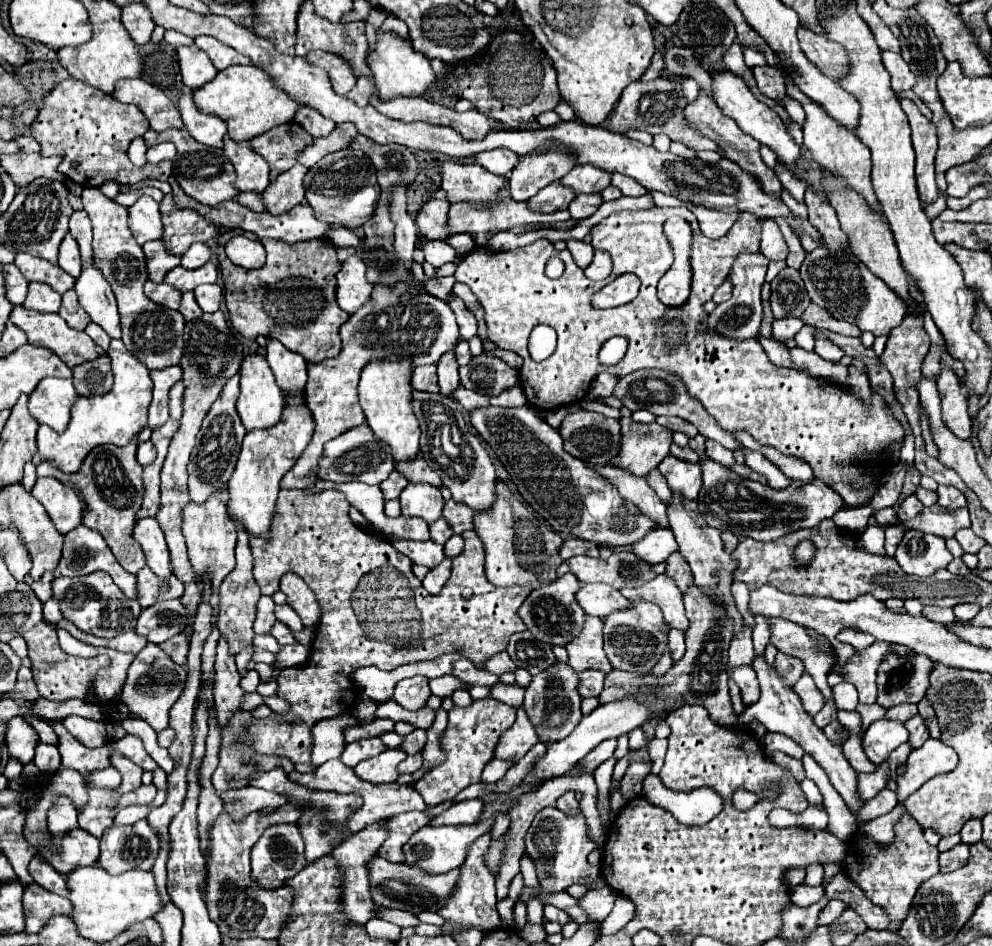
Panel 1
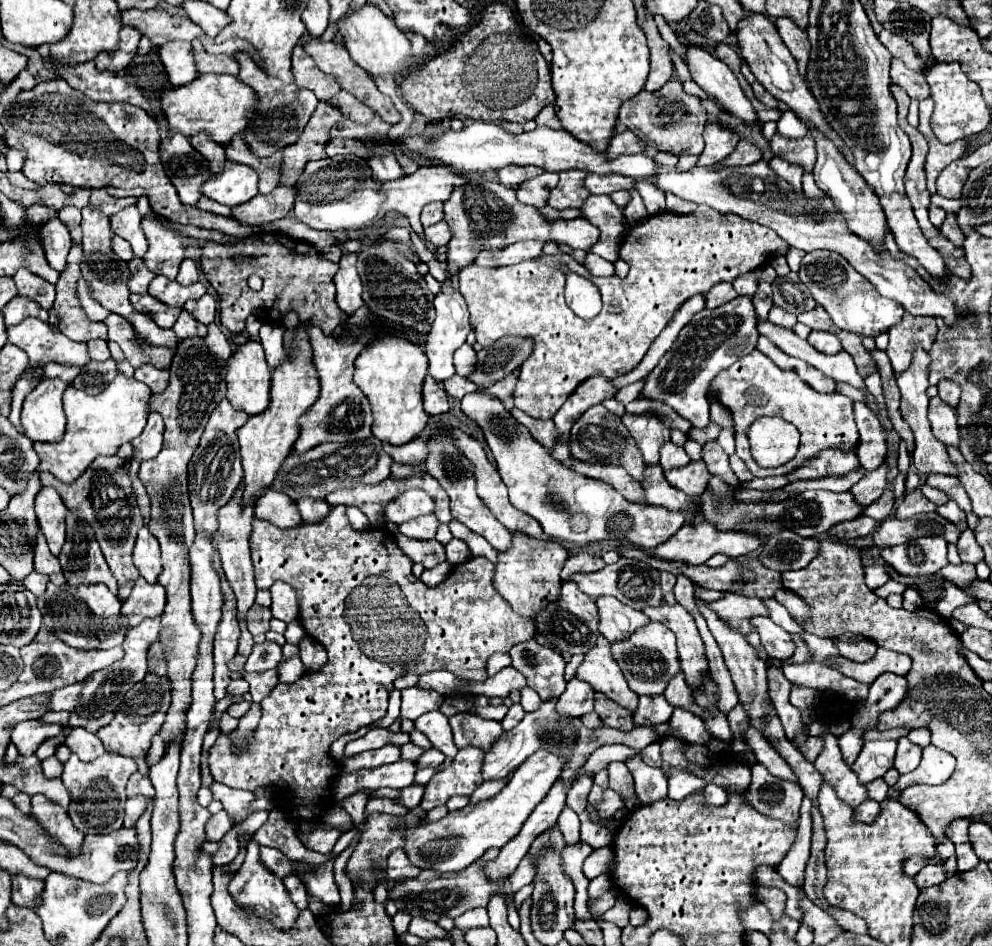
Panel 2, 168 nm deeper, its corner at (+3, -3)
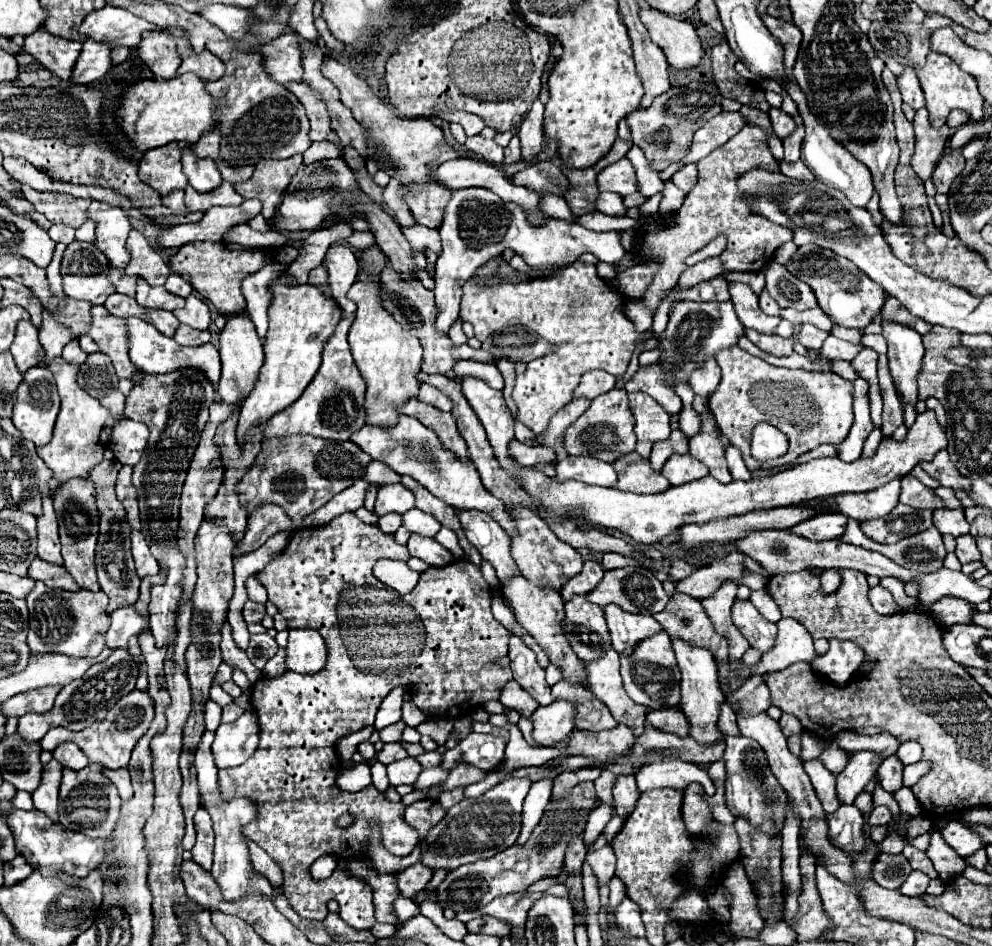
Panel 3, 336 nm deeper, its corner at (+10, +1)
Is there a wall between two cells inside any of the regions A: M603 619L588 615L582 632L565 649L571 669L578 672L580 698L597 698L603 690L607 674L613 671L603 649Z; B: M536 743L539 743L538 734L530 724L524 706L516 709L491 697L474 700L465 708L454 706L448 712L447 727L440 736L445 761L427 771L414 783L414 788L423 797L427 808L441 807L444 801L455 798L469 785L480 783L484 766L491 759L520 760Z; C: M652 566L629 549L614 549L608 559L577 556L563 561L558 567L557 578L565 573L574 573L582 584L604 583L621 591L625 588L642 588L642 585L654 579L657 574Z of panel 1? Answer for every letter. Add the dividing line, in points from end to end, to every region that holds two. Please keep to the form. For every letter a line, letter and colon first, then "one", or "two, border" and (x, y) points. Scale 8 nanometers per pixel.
A: two, border (578, 672), (591, 668), (606, 674)
B: two, border (517, 709), (515, 719), (497, 739), (493, 751), (495, 756)
C: one

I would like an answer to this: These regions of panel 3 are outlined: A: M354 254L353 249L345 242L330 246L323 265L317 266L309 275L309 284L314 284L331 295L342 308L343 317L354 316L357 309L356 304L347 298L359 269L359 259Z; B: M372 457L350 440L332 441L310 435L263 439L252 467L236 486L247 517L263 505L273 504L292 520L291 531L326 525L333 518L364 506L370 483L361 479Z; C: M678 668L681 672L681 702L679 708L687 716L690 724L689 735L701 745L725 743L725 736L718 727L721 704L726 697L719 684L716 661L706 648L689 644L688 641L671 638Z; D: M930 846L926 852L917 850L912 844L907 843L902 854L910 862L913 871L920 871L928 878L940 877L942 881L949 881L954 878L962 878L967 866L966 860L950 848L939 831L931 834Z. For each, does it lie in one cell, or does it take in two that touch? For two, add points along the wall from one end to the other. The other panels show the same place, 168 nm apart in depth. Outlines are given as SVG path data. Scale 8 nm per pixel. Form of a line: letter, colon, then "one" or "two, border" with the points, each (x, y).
A: two, border (323, 264), (327, 274), (328, 293)
B: two, border (360, 479), (356, 479), (312, 511), (302, 521), (304, 527)
C: one
D: two, border (926, 852), (927, 858), (939, 876)

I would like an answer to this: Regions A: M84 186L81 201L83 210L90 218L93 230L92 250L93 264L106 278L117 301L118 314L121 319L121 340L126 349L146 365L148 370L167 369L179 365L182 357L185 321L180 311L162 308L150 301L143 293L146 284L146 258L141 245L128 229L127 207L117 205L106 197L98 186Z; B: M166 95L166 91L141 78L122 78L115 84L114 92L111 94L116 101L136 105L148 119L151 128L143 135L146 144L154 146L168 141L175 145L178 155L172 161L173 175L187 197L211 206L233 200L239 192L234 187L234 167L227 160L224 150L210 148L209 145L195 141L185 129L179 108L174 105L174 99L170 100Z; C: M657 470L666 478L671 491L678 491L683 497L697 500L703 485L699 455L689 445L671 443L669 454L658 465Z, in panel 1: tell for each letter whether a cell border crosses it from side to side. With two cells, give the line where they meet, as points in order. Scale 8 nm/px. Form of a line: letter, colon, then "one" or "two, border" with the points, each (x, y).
A: one
B: two, border (151, 127), (153, 130), (159, 131), (170, 127), (184, 128)
C: two, border (669, 454), (689, 462), (698, 463)

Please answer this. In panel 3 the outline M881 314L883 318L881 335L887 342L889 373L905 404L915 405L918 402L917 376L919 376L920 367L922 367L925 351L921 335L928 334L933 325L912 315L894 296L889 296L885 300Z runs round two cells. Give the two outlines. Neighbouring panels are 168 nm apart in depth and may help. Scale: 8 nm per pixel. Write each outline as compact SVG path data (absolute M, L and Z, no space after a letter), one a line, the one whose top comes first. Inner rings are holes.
M889 296L881 310L883 320L903 324L914 329L920 335L926 335L933 327L932 324L912 315L894 296Z
M883 320L882 336L887 342L889 373L906 405L918 402L917 376L924 356L922 337L914 329Z

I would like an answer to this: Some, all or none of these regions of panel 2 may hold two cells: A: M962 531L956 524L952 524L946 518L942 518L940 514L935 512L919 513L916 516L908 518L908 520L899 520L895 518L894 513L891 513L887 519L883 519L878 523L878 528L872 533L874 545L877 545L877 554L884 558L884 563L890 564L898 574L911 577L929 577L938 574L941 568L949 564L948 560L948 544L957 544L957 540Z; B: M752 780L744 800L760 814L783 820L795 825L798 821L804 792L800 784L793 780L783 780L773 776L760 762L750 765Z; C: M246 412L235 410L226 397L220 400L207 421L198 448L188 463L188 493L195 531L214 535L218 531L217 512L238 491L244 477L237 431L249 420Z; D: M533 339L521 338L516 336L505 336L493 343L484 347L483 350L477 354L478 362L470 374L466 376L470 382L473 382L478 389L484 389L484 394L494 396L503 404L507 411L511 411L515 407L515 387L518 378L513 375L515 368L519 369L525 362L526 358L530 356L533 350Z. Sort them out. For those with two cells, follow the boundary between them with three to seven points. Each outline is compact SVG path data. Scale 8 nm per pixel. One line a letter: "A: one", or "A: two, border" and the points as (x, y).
A: two, border (948, 543), (939, 536), (918, 536), (909, 538), (904, 543), (878, 549)
B: one
C: one
D: two, border (512, 373), (498, 380), (484, 389)

